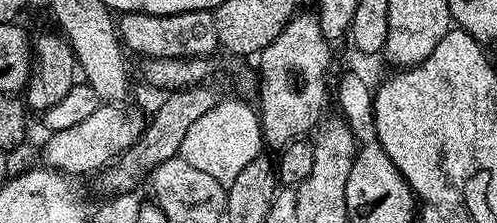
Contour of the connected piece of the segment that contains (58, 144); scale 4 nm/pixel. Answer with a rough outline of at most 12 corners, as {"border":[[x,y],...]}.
{"border":[[99,105],[52,132],[46,168],[82,177],[141,137],[146,120],[125,105]]}

